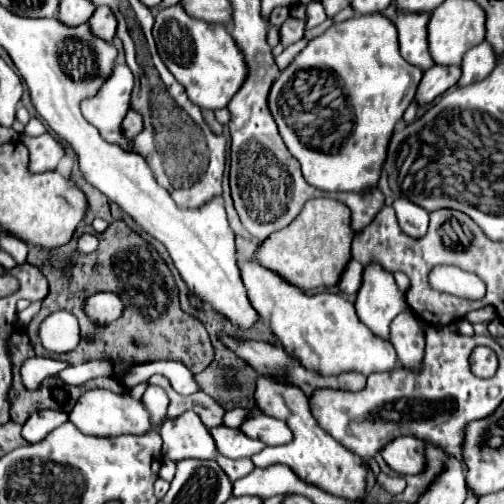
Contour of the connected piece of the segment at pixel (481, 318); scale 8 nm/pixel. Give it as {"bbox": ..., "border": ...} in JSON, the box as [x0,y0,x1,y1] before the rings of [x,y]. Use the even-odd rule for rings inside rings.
{"bbox":[466,306,496,324],"border":[[[485,306],[484,308],[468,312],[466,320],[468,320],[468,322],[472,322],[472,324],[476,324],[479,322],[488,323],[496,317],[496,311],[492,306]]]}

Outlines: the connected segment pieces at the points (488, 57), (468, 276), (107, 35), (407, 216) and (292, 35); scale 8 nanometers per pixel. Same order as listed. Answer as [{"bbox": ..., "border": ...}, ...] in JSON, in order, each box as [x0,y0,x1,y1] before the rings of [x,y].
[{"bbox":[458,42,496,86],"border":[[[488,42],[470,48],[462,60],[462,78],[458,80],[458,86],[468,86],[472,82],[484,80],[494,70],[494,66],[496,54]]]},{"bbox":[430,266,486,300],"border":[[[436,266],[430,272],[430,286],[470,300],[478,300],[479,293],[486,293],[486,286],[478,276],[456,266]]]},{"bbox":[90,6,116,42],"border":[[[100,6],[100,8],[96,8],[94,16],[90,18],[90,28],[96,36],[110,42],[116,34],[116,16],[112,14],[112,10],[108,6]]]},{"bbox":[394,198,428,238],"border":[[[404,198],[394,200],[394,210],[396,210],[396,218],[398,224],[402,228],[404,234],[412,236],[412,238],[422,238],[428,230],[428,212]]]},{"bbox":[282,18,304,46],"border":[[[288,18],[282,24],[282,44],[290,46],[302,38],[304,38],[304,22],[296,20],[296,18]]]}]

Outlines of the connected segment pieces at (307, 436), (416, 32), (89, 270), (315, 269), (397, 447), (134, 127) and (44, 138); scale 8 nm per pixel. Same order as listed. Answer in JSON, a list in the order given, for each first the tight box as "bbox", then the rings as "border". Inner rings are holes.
[{"bbox":[252,376,368,500],"border":[[[258,376],[256,404],[264,414],[284,420],[292,428],[294,440],[286,446],[264,448],[256,456],[252,456],[254,466],[268,468],[272,464],[284,464],[300,480],[304,480],[312,486],[318,486],[324,492],[330,492],[334,496],[342,496],[348,500],[364,500],[366,498],[366,474],[368,474],[366,462],[360,456],[348,452],[342,444],[338,444],[332,436],[328,436],[328,432],[324,432],[320,428],[320,424],[312,416],[308,398],[304,396],[304,392],[300,388],[290,386],[290,384],[282,384],[274,378],[268,378],[268,376]]]},{"bbox":[384,4,434,70],"border":[[[390,4],[384,12],[386,18],[394,20],[400,38],[400,52],[404,60],[422,70],[434,66],[434,60],[428,52],[428,20],[430,14],[424,12],[396,12],[396,6]]]},{"bbox":[26,220,214,374],"border":[[[122,220],[110,224],[108,230],[102,234],[94,232],[86,224],[80,224],[74,240],[70,240],[62,248],[30,246],[28,262],[40,268],[40,272],[50,282],[50,292],[42,302],[36,322],[30,322],[26,328],[26,334],[30,336],[30,342],[38,356],[54,356],[72,366],[88,360],[108,358],[114,364],[116,374],[122,374],[120,362],[144,364],[154,360],[176,360],[182,362],[190,372],[198,374],[214,360],[214,348],[204,324],[180,310],[178,288],[170,268],[156,252],[156,248],[150,244],[148,250],[148,242],[142,236],[138,236],[132,228],[128,228]],[[84,232],[92,232],[100,240],[98,250],[92,254],[82,254],[76,248],[76,242]],[[68,258],[72,258],[72,264],[68,264]],[[96,292],[116,292],[124,302],[122,318],[118,318],[110,326],[94,326],[84,314],[84,302]],[[56,310],[66,310],[74,314],[80,320],[80,334],[96,334],[96,342],[80,340],[80,346],[66,354],[52,354],[46,348],[42,348],[40,340],[32,336],[36,336],[40,320]],[[134,340],[140,340],[142,346],[134,346]]]},{"bbox":[254,198,354,290],"border":[[[314,198],[304,204],[304,210],[286,228],[268,236],[254,258],[300,290],[320,286],[332,288],[338,286],[340,276],[352,258],[352,238],[354,230],[350,226],[350,210],[332,198]]]},{"bbox":[380,436,426,474],"border":[[[400,436],[386,444],[380,452],[384,462],[398,474],[422,474],[426,470],[426,452],[424,442],[414,436]]]},{"bbox":[122,110,142,138],"border":[[[128,110],[124,122],[122,122],[122,128],[124,128],[124,134],[128,138],[134,138],[142,132],[142,118],[140,118],[140,112],[136,110]]]},{"bbox":[20,132,64,172],"border":[[[48,132],[36,138],[20,134],[20,140],[30,150],[30,170],[32,172],[54,170],[60,158],[64,156],[64,146]]]}]

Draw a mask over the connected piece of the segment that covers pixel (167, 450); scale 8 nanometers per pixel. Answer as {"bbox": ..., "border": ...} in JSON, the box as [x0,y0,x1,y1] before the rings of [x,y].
{"bbox":[160,412,216,462],"border":[[[184,412],[174,420],[166,420],[160,428],[164,440],[164,456],[180,462],[186,458],[196,460],[216,460],[216,442],[212,440],[210,430],[204,426],[196,412]]]}

